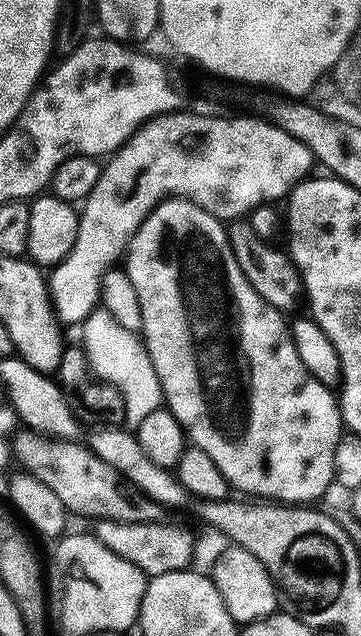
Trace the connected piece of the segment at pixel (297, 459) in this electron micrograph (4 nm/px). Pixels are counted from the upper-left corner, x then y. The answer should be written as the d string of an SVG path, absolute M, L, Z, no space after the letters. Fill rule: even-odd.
M169 198L162 201L144 219L140 229L128 243L127 260L126 271L130 282L134 282L134 290L138 294L144 347L150 354L150 362L154 362L154 374L158 374L158 382L164 391L163 403L184 428L187 439L195 447L206 450L206 454L210 454L214 466L218 466L218 470L222 470L229 485L235 491L236 488L240 491L237 493L247 494L252 498L263 498L268 502L283 502L297 506L316 502L316 499L328 487L333 487L336 478L334 450L338 450L338 442L342 435L340 401L333 389L318 382L318 378L314 378L314 374L310 374L310 370L306 370L306 366L302 366L302 358L298 358L298 350L292 341L289 321L287 319L284 321L285 313L279 308L270 306L270 302L266 302L266 298L262 298L262 294L258 294L258 290L254 290L254 286L250 286L246 274L242 274L242 266L238 266L238 262L234 258L234 250L228 241L225 225L189 200Z

